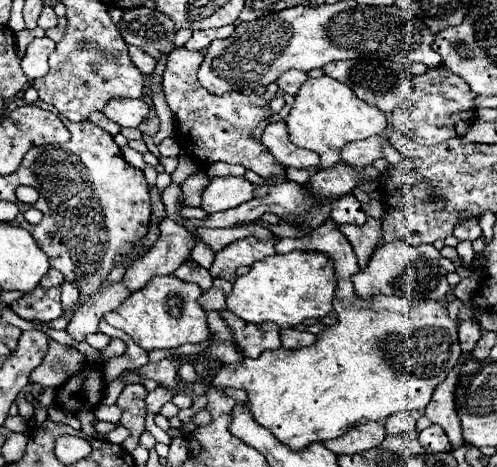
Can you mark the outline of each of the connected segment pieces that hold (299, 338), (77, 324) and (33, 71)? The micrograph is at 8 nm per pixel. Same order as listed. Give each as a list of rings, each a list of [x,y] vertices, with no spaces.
[[[291,328],[281,330],[281,344],[283,344],[283,348],[295,350],[295,348],[311,346],[311,344],[315,344],[315,340],[317,340],[317,336],[311,334],[311,332],[299,332],[299,330],[291,330]]]
[[[121,282],[113,284],[111,288],[107,288],[103,294],[97,294],[93,296],[91,300],[87,300],[77,312],[75,316],[71,318],[69,326],[67,326],[67,332],[71,334],[71,338],[75,342],[85,342],[85,338],[89,334],[97,334],[99,332],[99,320],[119,308],[119,304],[129,296],[129,292],[123,288]]]
[[[47,36],[35,38],[35,40],[27,46],[25,56],[21,58],[21,68],[23,68],[23,72],[27,74],[29,80],[35,80],[35,78],[43,76],[43,74],[49,70],[47,58],[49,58],[49,54],[51,54],[53,50],[55,50],[55,42],[49,40]]]

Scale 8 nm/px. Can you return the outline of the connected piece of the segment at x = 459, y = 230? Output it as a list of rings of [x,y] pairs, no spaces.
[[[477,218],[459,220],[459,224],[453,230],[453,236],[459,240],[475,240],[477,236],[481,236],[481,226],[479,226]]]

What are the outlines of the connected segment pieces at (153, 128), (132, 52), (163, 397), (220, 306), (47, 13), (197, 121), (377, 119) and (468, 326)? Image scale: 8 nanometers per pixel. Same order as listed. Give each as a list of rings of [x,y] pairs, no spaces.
[[[151,106],[151,116],[139,126],[139,130],[141,130],[145,136],[149,136],[149,138],[153,138],[153,136],[159,132],[159,118],[157,118],[153,106]]]
[[[129,46],[129,58],[131,58],[131,62],[143,72],[143,74],[153,74],[153,70],[155,70],[155,66],[157,66],[157,62],[151,58],[151,56],[147,56],[141,48],[135,48],[135,46]]]
[[[157,388],[147,394],[147,414],[159,414],[161,406],[173,398],[173,392],[167,392],[167,388]]]
[[[215,278],[211,290],[203,292],[203,296],[199,298],[201,308],[203,308],[205,312],[211,312],[211,310],[221,312],[221,310],[225,310],[225,308],[227,308],[227,306],[225,306],[225,300],[227,300],[227,296],[231,294],[231,288],[233,288],[231,282],[221,280],[221,278]]]
[[[45,4],[45,8],[43,8],[43,12],[41,12],[37,24],[39,24],[43,30],[47,30],[47,28],[55,28],[55,26],[57,26],[57,16],[55,16],[51,4]]]
[[[175,48],[167,58],[167,68],[163,72],[163,88],[167,92],[167,104],[177,118],[177,142],[185,148],[185,152],[193,154],[197,160],[211,162],[231,162],[243,164],[245,168],[257,172],[265,180],[273,180],[272,184],[257,185],[255,198],[263,197],[271,185],[283,184],[285,166],[281,166],[271,152],[267,152],[263,142],[253,138],[255,128],[271,116],[269,102],[257,94],[245,96],[239,92],[227,96],[215,96],[207,92],[199,80],[197,70],[203,60],[201,52],[191,52],[187,48]]]
[[[321,76],[307,78],[295,96],[295,106],[291,108],[285,124],[289,128],[291,142],[295,142],[299,148],[317,152],[321,156],[321,168],[331,168],[341,160],[339,156],[345,144],[383,134],[387,128],[387,116],[379,108],[359,100],[347,84],[329,76]]]
[[[465,320],[459,324],[459,346],[463,356],[467,356],[467,352],[473,350],[479,336],[481,336],[481,326],[477,320]]]

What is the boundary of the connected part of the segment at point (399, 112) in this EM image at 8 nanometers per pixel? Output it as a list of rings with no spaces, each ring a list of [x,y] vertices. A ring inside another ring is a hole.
[[[431,68],[427,74],[413,78],[413,92],[393,110],[393,128],[417,144],[431,146],[447,142],[449,138],[463,136],[467,132],[475,116],[473,98],[475,94],[459,76],[447,72],[447,68]]]

